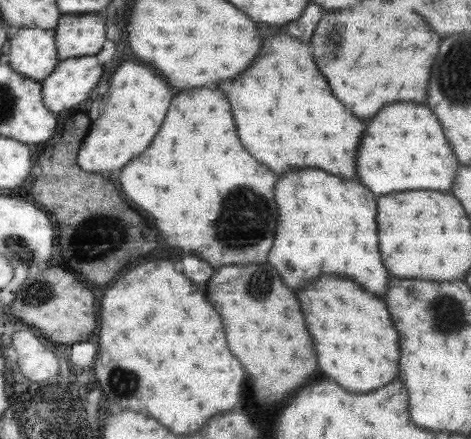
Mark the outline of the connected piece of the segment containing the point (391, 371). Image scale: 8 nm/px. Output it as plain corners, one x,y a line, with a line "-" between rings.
319,276
309,286
299,290
301,308
305,308
305,320
309,320
309,332
313,332
313,344
317,344
317,358
321,360
321,372
337,384
345,384
349,392
371,392
397,378
400,372
399,336
393,328
385,302
373,294
361,290
355,282
339,276

